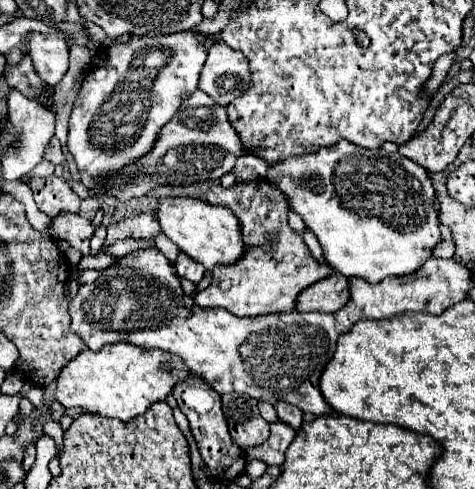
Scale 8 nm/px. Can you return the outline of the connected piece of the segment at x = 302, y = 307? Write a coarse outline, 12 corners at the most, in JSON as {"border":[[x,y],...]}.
{"border":[[332,276],[308,286],[298,312],[334,312],[348,302],[348,278]]}

